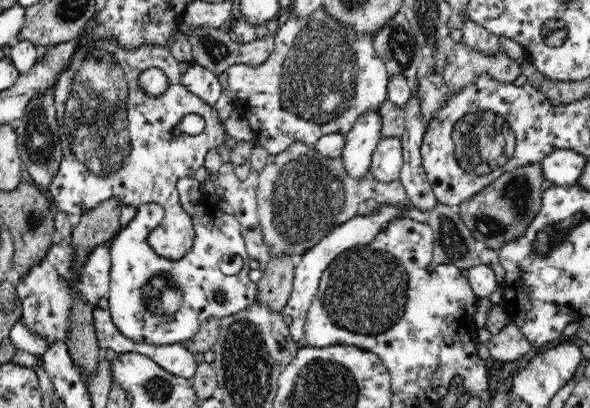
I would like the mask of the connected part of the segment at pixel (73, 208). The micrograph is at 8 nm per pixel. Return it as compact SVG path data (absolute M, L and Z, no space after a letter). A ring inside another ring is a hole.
M98 36L95 40L86 38L80 42L69 57L67 68L59 73L54 85L62 160L56 175L53 175L52 181L47 185L58 211L70 215L81 215L114 196L120 198L120 203L136 208L145 203L160 204L164 207L165 216L163 222L148 235L148 244L158 255L173 260L183 258L191 250L195 238L191 219L179 202L177 181L184 176L193 176L196 169L202 167L208 151L224 145L229 135L216 108L182 85L178 63L168 48L148 42L142 42L133 48L122 46L114 36ZM154 68L161 69L167 79L165 90L157 96L140 86L142 73ZM188 114L200 115L205 119L201 132L193 136L171 136L172 127Z

